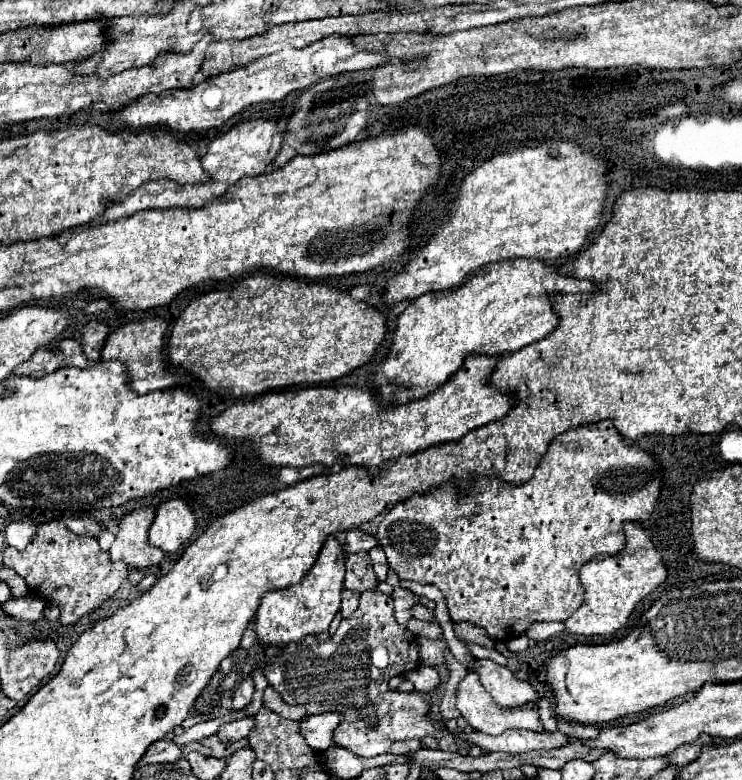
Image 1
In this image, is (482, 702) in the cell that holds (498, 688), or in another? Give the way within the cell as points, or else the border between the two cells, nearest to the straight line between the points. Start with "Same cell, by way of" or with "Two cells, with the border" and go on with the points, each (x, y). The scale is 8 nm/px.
Two cells, with the border (471, 669), (480, 676), (480, 681), (485, 690), (488, 691), (492, 699), (502, 709), (514, 710), (529, 704), (532, 704), (533, 708)

